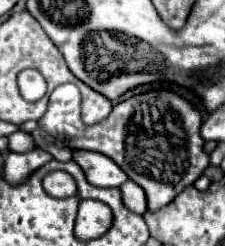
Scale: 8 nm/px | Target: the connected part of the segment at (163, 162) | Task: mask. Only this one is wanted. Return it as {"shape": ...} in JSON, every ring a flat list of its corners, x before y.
{"shape":[[73,83,59,85,49,95,49,109,47,109,45,117,38,121,39,127,54,138,64,141,71,149,87,149,87,151,97,151,97,153,111,157,129,175,129,179,133,179,137,185,141,185,145,189,147,203,149,203,151,211,161,209,169,201,173,201,173,197,177,193,181,193,187,185,193,185,203,175,203,171,209,167,209,153,203,149,205,139,199,133,199,129,203,125,203,117,201,117,199,109,185,97,181,97,173,91,167,91,167,89,145,91,145,93,133,95,127,101,117,103,113,107,111,115,93,127,85,127,81,123,81,100,81,93]]}

